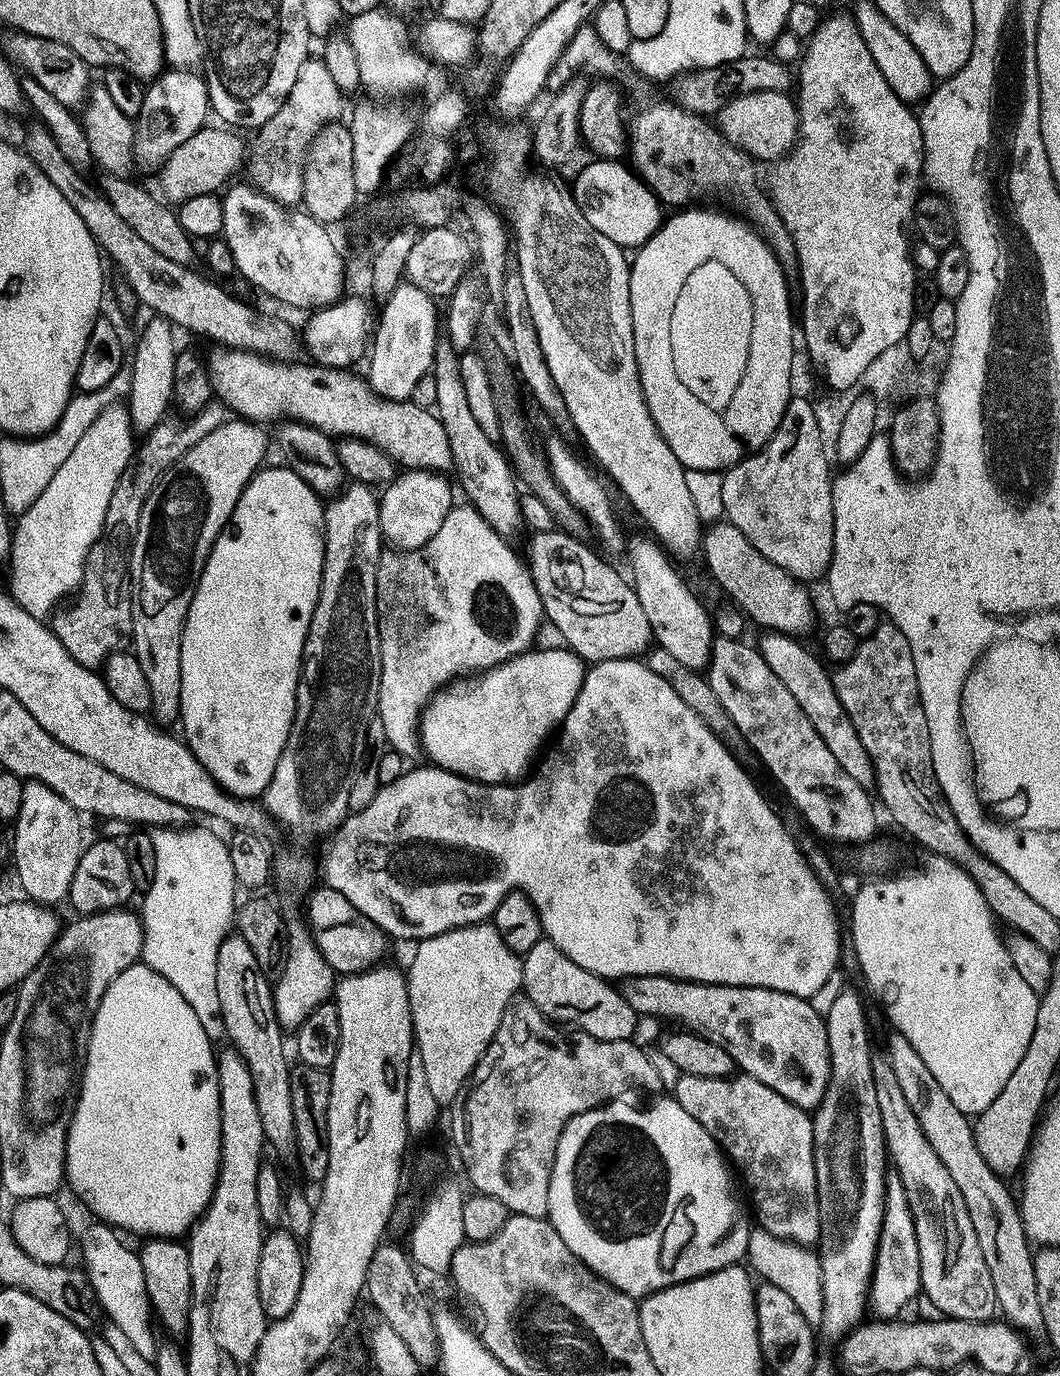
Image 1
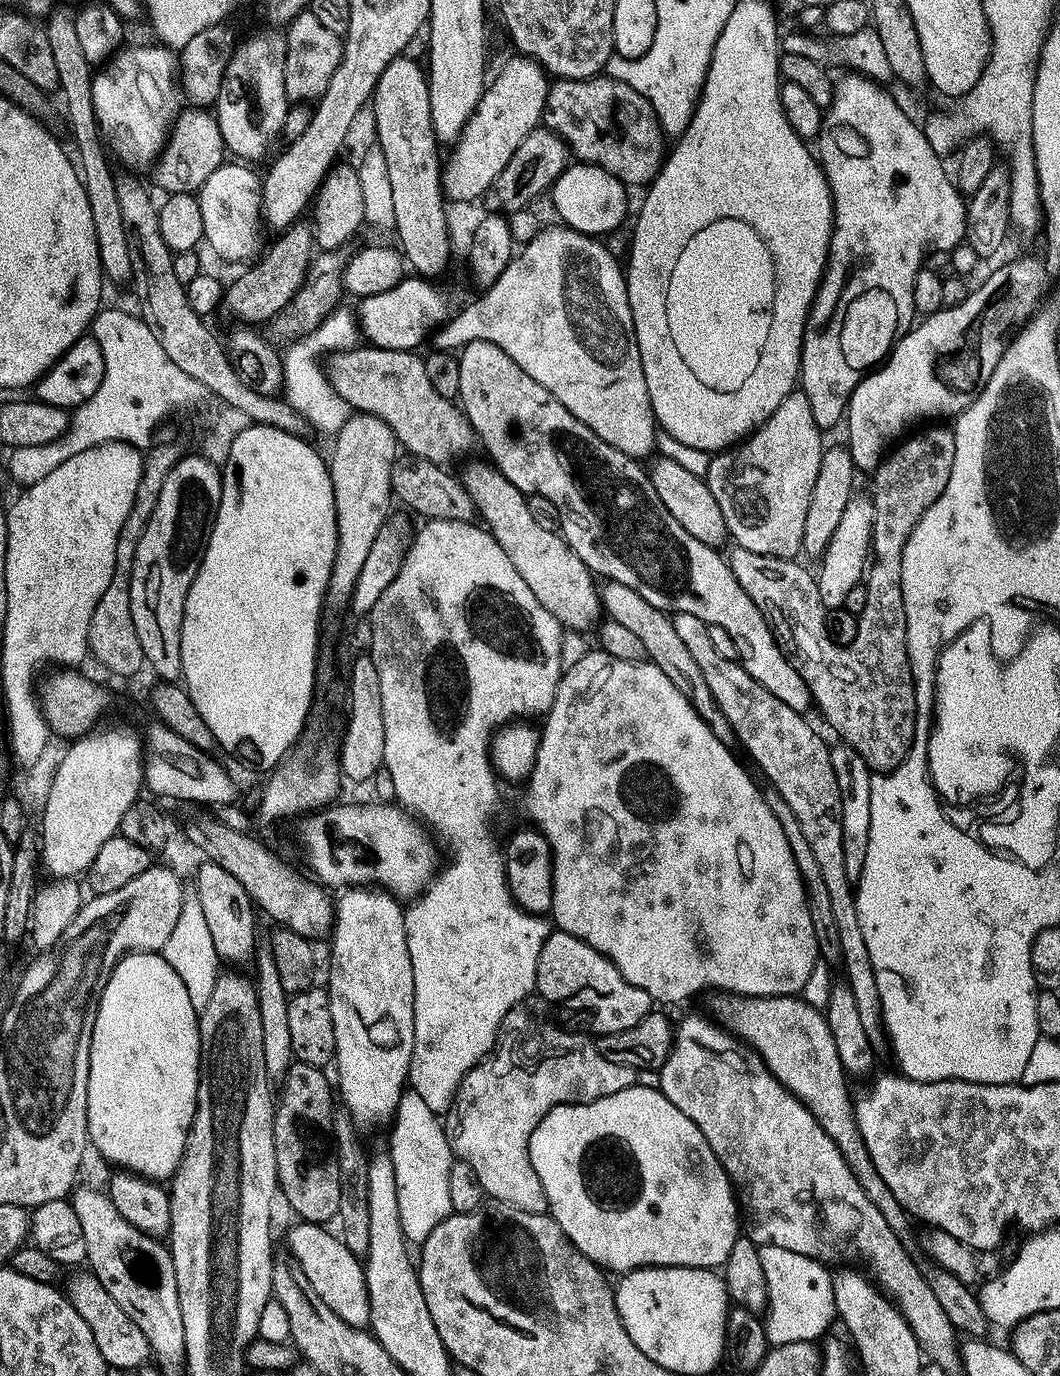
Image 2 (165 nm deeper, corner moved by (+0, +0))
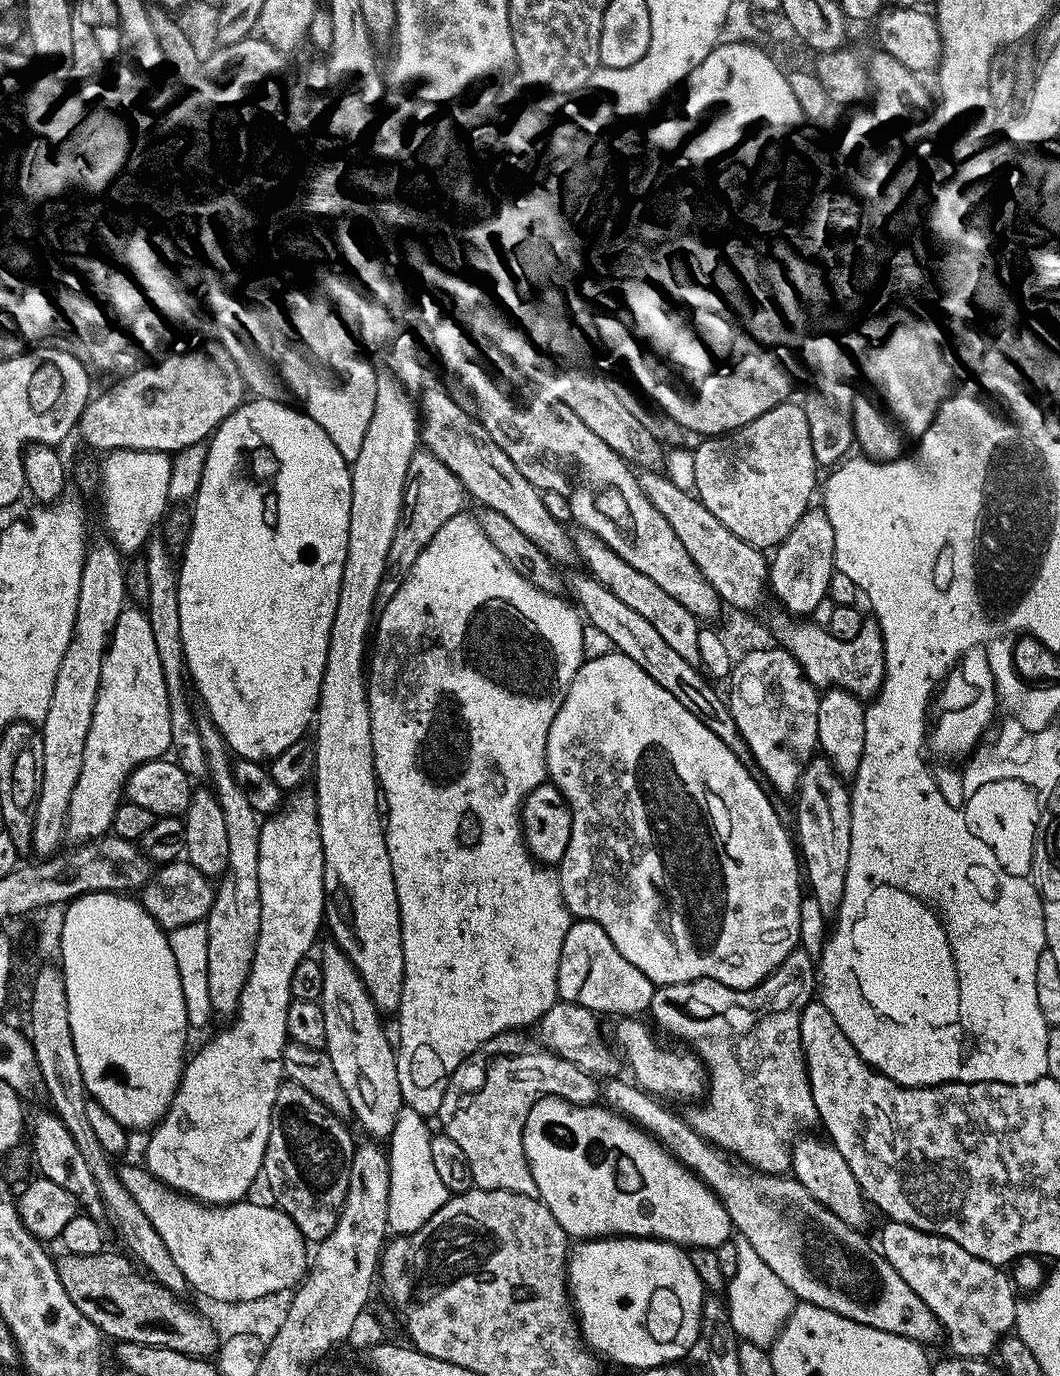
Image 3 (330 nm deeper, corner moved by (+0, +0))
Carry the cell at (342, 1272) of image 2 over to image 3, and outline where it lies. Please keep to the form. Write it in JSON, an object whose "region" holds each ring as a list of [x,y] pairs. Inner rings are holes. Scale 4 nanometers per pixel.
{"region":[[[143,1167],[133,1172],[123,1173],[123,1182],[130,1197],[142,1208],[146,1217],[153,1223],[170,1257],[182,1270],[189,1289],[211,1298],[224,1300],[246,1300],[260,1298],[264,1294],[274,1294],[287,1288],[295,1289],[303,1281],[310,1263],[310,1248],[300,1228],[285,1212],[275,1206],[237,1202],[223,1206],[209,1206],[193,1200],[167,1187]]]}

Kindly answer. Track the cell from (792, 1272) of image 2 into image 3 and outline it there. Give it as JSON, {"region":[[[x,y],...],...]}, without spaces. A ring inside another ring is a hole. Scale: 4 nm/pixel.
{"region":[[[748,1243],[736,1245],[736,1271],[727,1281],[726,1303],[731,1322],[738,1329],[739,1335],[745,1340],[757,1344],[758,1347],[771,1349],[776,1343],[780,1329],[784,1327],[792,1314],[794,1297],[781,1278],[766,1266]]]}

